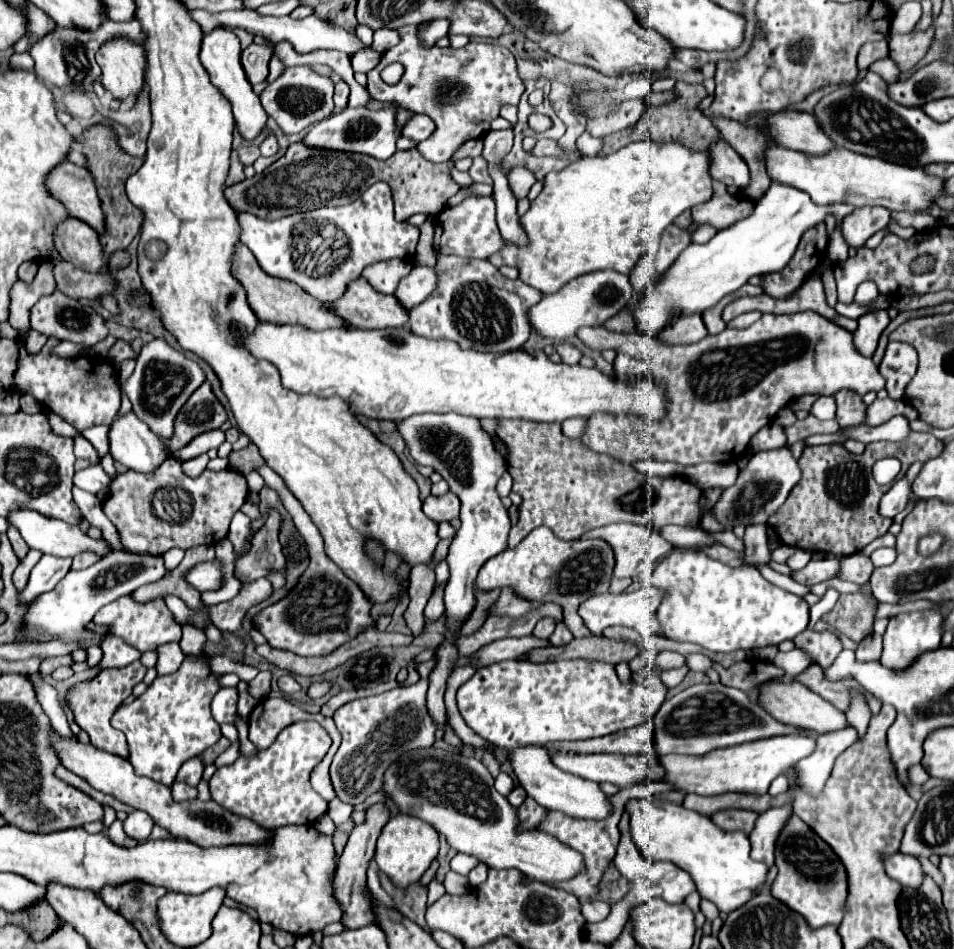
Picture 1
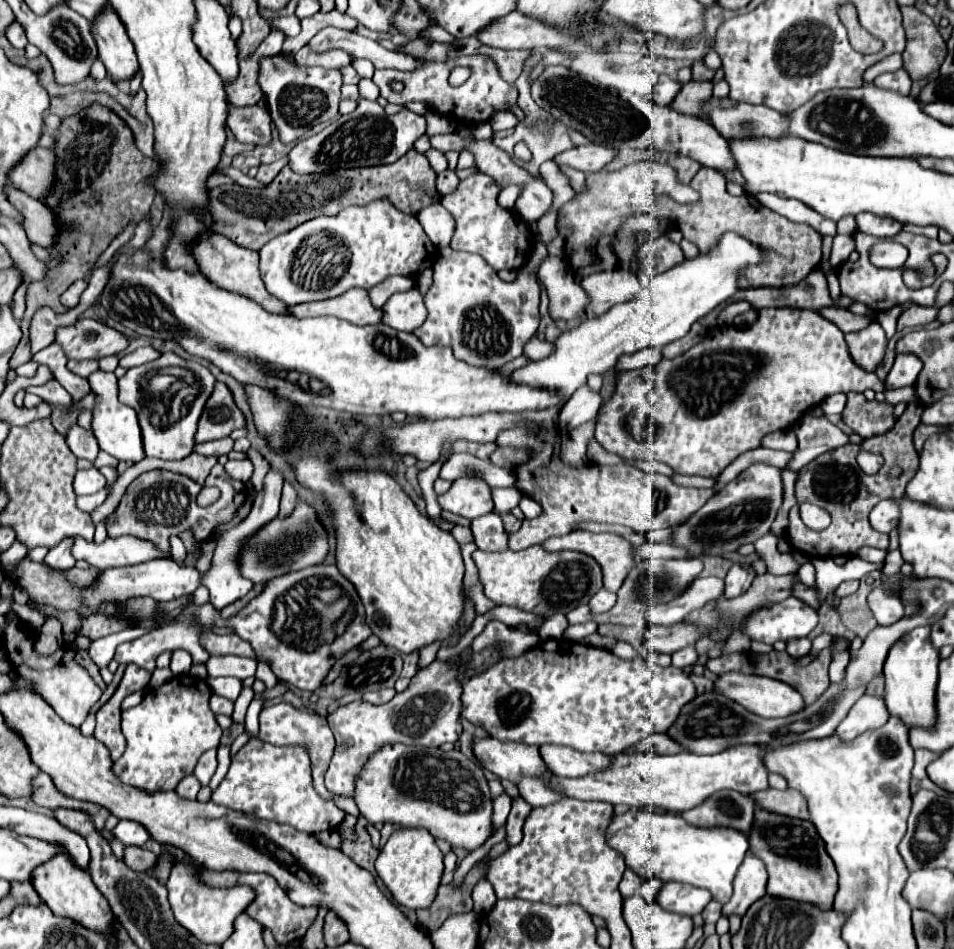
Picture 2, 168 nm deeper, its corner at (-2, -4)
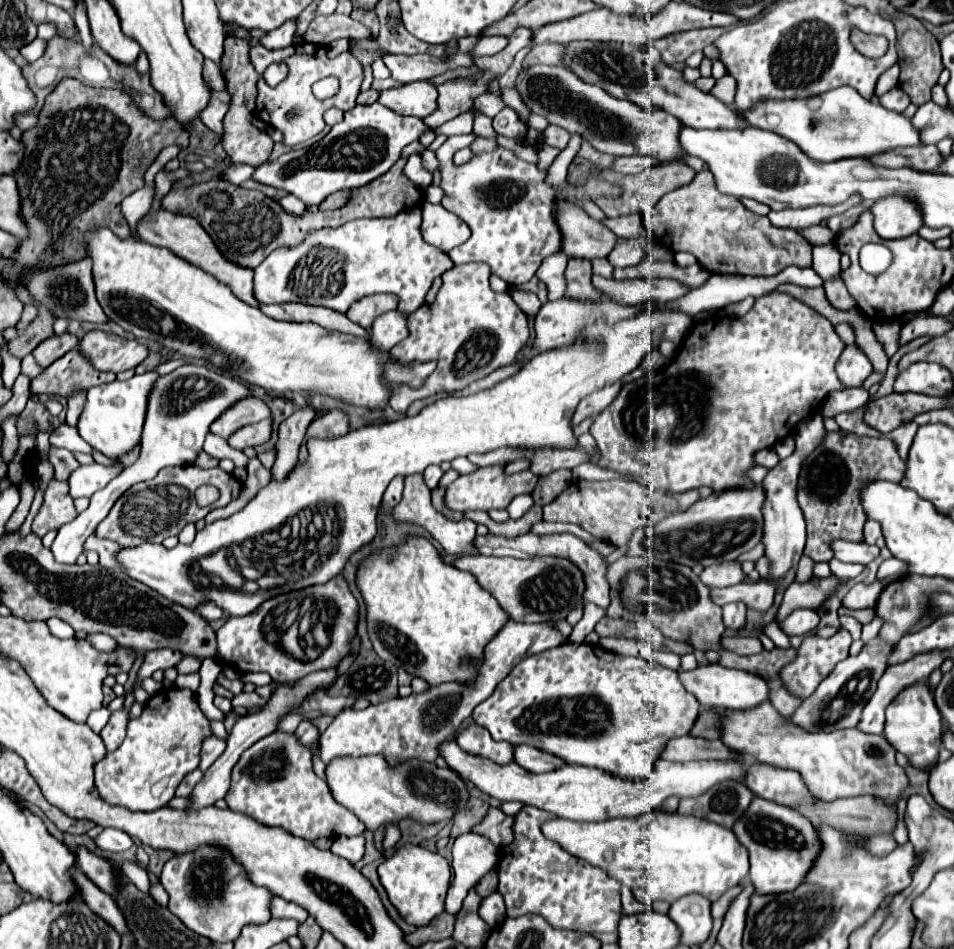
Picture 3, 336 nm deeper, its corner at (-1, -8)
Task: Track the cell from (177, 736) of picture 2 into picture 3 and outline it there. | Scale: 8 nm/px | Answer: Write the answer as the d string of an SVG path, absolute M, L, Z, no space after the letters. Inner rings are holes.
M181 688L161 690L159 694L147 700L143 714L129 722L127 738L123 740L123 744L115 752L109 752L95 766L95 786L99 790L99 796L103 796L107 804L123 806L133 812L153 812L157 808L163 808L175 796L175 790L181 784L183 776L199 766L201 742L207 736L211 736L209 720L201 712L195 692L181 690Z

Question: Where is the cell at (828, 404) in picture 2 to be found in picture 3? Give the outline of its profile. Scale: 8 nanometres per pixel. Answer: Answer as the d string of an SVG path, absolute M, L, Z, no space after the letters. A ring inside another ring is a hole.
M859 386L859 388L847 388L841 392L829 392L829 396L821 404L823 416L837 416L841 412L853 412L867 404L869 392Z

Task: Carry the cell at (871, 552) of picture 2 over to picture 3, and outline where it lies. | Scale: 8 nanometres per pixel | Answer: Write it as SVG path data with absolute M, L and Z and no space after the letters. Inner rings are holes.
M833 540L831 544L833 558L839 562L859 562L869 564L879 556L877 546L869 546L865 542L849 542L849 540Z

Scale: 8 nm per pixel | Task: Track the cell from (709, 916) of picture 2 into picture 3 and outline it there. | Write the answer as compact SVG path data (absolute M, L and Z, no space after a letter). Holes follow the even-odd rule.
M741 884L737 886L737 888L731 888L731 892L725 892L725 896L721 896L713 906L711 906L711 914L713 914L713 918L723 918L725 916L725 912L729 910L729 904L737 898L737 892L741 892Z

